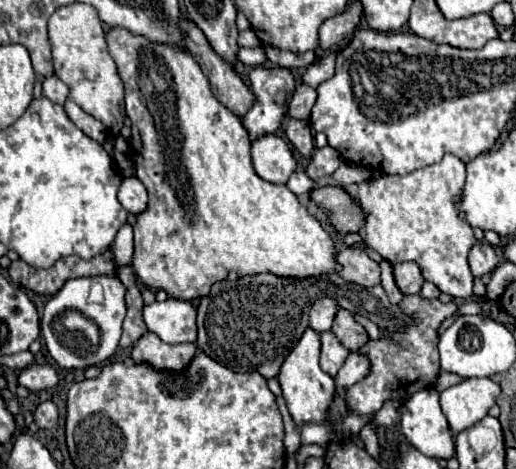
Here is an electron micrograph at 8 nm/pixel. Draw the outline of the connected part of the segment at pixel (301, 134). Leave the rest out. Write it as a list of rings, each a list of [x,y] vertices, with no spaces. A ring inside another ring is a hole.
[[[290,119],[288,127],[286,127],[286,137],[290,139],[290,143],[296,147],[296,151],[310,159],[312,151],[314,151],[314,139],[312,139],[312,127],[308,121],[300,121],[300,119]]]

